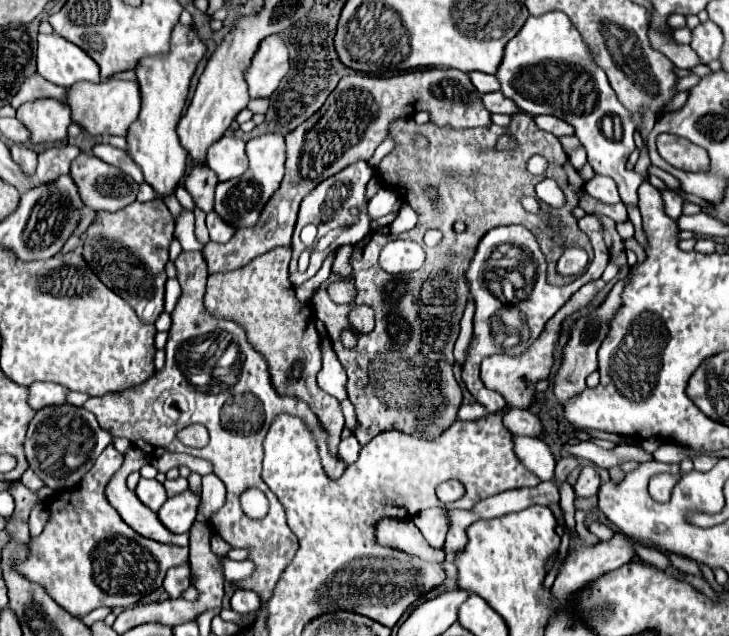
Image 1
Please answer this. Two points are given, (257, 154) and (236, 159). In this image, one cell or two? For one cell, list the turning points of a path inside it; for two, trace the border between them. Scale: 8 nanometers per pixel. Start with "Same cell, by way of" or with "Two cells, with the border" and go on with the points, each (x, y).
Two cells, with the border (219, 181), (225, 182), (232, 180), (232, 178), (239, 178), (247, 170), (249, 160), (247, 159), (247, 154), (245, 151), (246, 140)

